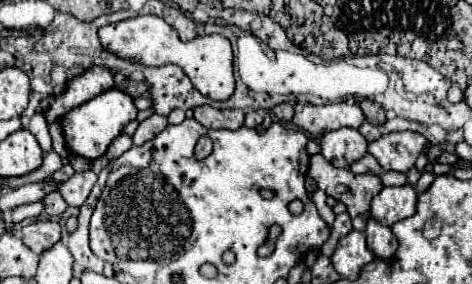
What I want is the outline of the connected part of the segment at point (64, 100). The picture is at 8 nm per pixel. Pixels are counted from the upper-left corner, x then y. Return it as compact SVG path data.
M91 66L83 74L67 80L67 86L61 94L53 96L53 104L45 110L47 122L55 122L59 116L67 114L71 108L91 100L95 94L113 88L113 72L107 70L105 66Z

